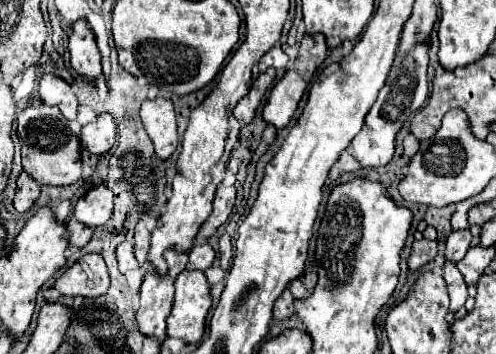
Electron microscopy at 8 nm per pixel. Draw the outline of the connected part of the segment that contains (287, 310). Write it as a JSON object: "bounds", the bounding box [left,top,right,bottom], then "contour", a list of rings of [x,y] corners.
{"bounds":[273,290,295,320],"contour":[[[289,290],[283,292],[283,294],[279,296],[279,300],[275,302],[275,306],[273,306],[273,318],[275,318],[275,320],[289,320],[291,314],[295,312],[293,300],[295,300],[295,298],[291,296]]]}

